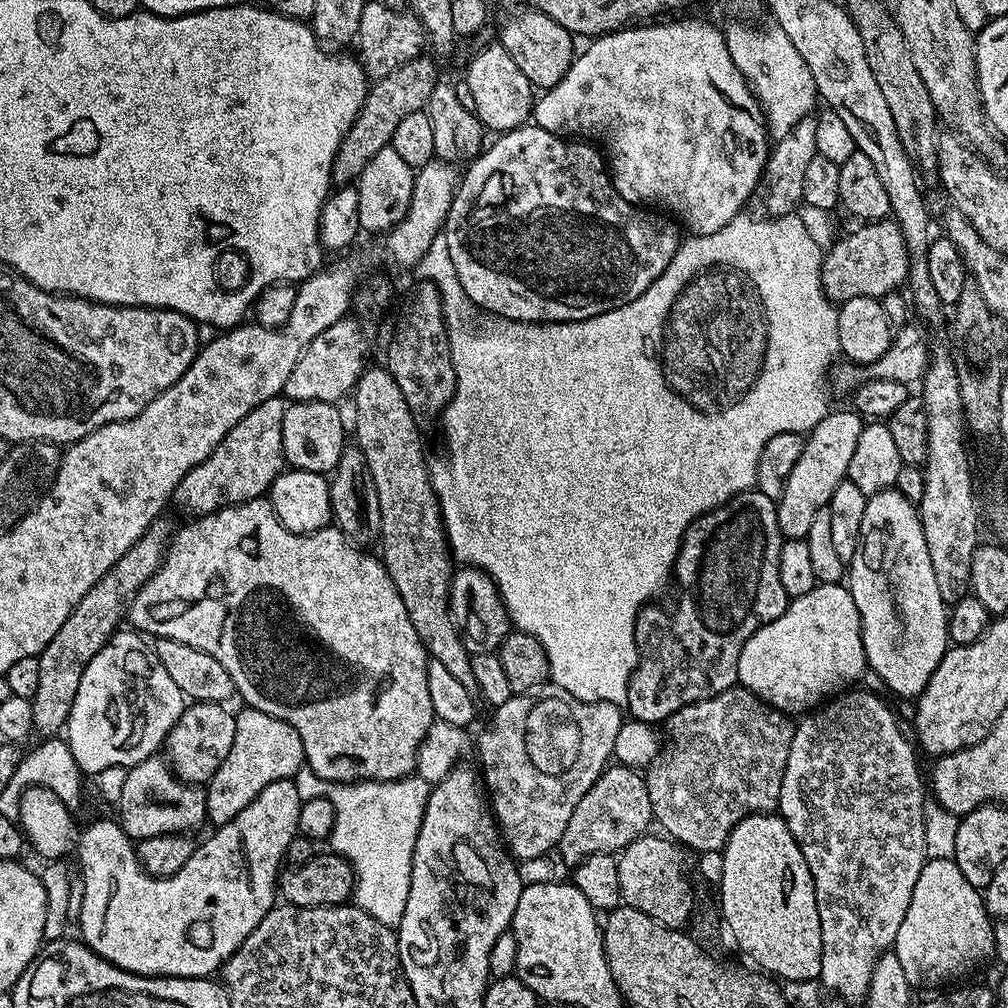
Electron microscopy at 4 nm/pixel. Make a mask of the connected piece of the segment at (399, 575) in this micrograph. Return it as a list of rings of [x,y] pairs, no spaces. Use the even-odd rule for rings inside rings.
[[[365,367],[354,389],[356,396],[356,440],[364,455],[367,479],[378,490],[380,552],[385,570],[390,574],[418,638],[431,659],[439,662],[466,690],[476,692],[472,653],[466,650],[459,630],[448,609],[454,561],[444,533],[440,504],[432,488],[430,464],[424,461],[418,417],[402,398],[398,382],[387,367]]]

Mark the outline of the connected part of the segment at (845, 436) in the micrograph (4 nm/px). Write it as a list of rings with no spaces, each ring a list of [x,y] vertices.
[[[832,410],[822,418],[822,422],[818,422],[818,426],[807,433],[802,454],[798,454],[798,462],[794,462],[794,470],[790,470],[790,478],[786,478],[786,486],[776,505],[781,537],[789,540],[803,540],[808,537],[814,514],[818,514],[820,508],[828,505],[834,490],[838,490],[838,486],[846,479],[854,446],[858,446],[858,438],[865,423],[865,417],[855,410]]]

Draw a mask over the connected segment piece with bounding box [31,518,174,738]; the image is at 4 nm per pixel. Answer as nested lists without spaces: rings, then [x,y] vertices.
[[[157,518],[142,534],[142,538],[138,538],[138,542],[134,542],[134,546],[130,546],[122,558],[118,558],[112,569],[86,593],[82,602],[74,606],[70,618],[62,622],[58,634],[54,634],[54,638],[50,638],[50,642],[41,650],[37,662],[37,690],[31,697],[34,710],[32,727],[37,733],[41,732],[41,737],[52,738],[65,731],[82,674],[86,674],[86,666],[90,666],[90,658],[94,658],[94,654],[98,654],[98,650],[102,650],[102,646],[106,646],[108,639],[121,627],[126,609],[140,586],[160,569],[174,535],[171,522],[164,519]]]

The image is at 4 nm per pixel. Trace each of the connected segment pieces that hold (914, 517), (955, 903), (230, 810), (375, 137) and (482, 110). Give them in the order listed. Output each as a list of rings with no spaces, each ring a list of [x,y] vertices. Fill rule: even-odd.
[[[895,487],[885,488],[883,492],[875,492],[868,497],[866,514],[862,514],[860,545],[846,568],[846,587],[854,598],[854,606],[858,606],[860,637],[864,643],[867,667],[876,672],[883,687],[894,695],[920,697],[938,662],[942,662],[950,647],[949,609],[938,592],[917,505],[907,500]]]
[[[955,859],[928,860],[918,882],[914,882],[914,894],[910,894],[910,906],[906,906],[906,918],[898,926],[894,951],[902,970],[906,973],[909,985],[913,989],[936,988],[939,984],[948,984],[967,972],[972,972],[983,960],[992,960],[994,956],[993,921],[984,909],[981,889],[966,882],[966,874],[958,870]]]
[[[247,706],[241,709],[241,712],[235,713],[234,746],[230,746],[230,754],[226,754],[222,766],[218,766],[218,770],[208,779],[206,785],[206,820],[209,825],[212,823],[212,826],[230,822],[242,810],[246,810],[246,806],[250,806],[250,802],[254,802],[254,798],[258,798],[258,794],[262,794],[262,790],[270,786],[270,782],[293,779],[296,771],[305,767],[302,738],[298,730],[294,730],[294,726],[290,726],[285,720],[274,719],[270,714],[262,714],[262,710]]]
[[[421,54],[416,59],[398,66],[398,70],[386,74],[386,78],[375,81],[369,87],[366,98],[362,102],[362,110],[358,110],[358,118],[354,118],[350,130],[346,130],[346,138],[342,138],[336,151],[332,163],[333,185],[343,186],[359,181],[362,170],[366,170],[370,158],[374,158],[378,150],[391,145],[394,130],[398,130],[401,122],[410,114],[427,109],[427,100],[438,81],[434,62],[436,60],[431,55],[428,55],[429,57],[427,55]]]
[[[493,46],[482,49],[468,64],[466,83],[474,97],[471,110],[485,129],[493,128],[493,133],[503,134],[529,123],[534,112],[534,89],[504,48]]]

